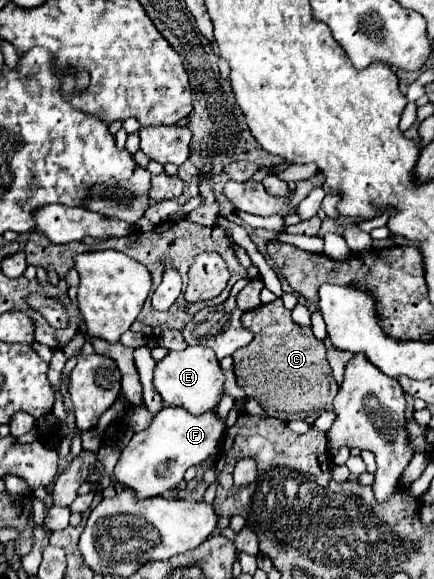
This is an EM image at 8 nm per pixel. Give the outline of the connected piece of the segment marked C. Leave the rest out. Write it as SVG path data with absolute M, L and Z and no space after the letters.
M281 299L247 311L243 315L243 325L255 333L255 339L251 345L233 353L237 383L245 389L247 397L261 403L269 417L281 421L305 419L313 423L321 411L331 407L339 391L325 357L325 345L315 339L311 327L293 323L291 311L283 307Z

